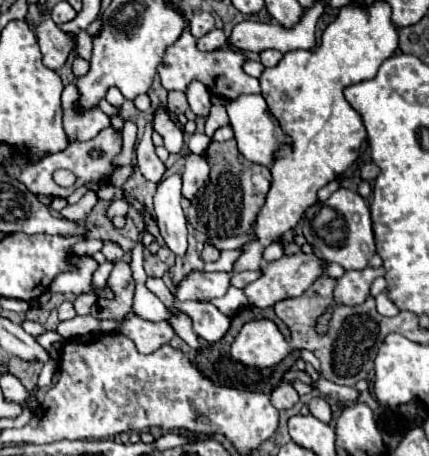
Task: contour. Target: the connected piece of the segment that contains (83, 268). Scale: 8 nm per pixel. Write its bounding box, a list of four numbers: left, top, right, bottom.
[50,256,98,296]

